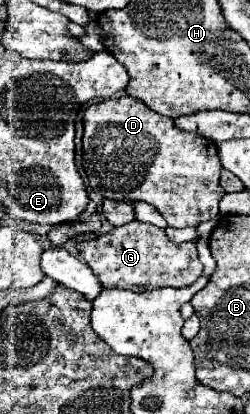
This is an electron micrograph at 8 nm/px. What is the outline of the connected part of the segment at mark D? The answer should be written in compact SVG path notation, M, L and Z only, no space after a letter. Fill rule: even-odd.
M122 96L88 106L84 112L82 142L84 142L82 166L86 170L88 184L102 198L124 202L136 200L148 202L166 218L166 222L172 228L198 226L202 222L218 218L218 202L224 196L224 190L220 190L218 184L222 166L216 146L208 138L176 128L172 118L156 114L154 110L144 106L144 102L132 96Z

